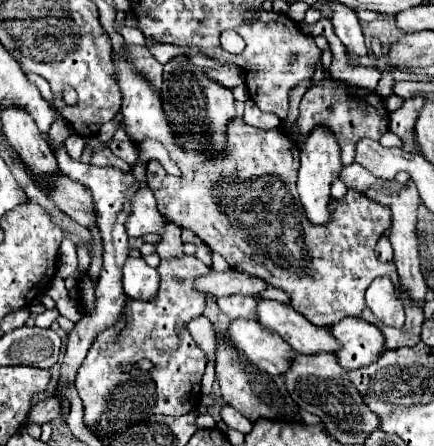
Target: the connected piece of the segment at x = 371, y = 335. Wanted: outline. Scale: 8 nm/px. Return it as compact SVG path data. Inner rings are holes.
M346 318L330 330L342 344L336 356L340 366L346 370L372 364L386 350L382 330L362 318Z

